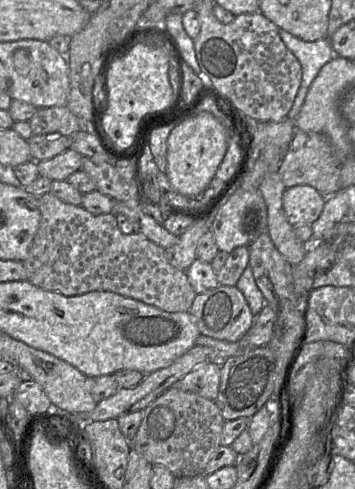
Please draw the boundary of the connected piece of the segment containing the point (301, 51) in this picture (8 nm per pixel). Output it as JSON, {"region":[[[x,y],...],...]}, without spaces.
{"region":[[[279,29],[279,35],[302,66],[301,85],[286,117],[286,119],[295,120],[306,99],[312,82],[321,68],[335,56],[335,52],[331,40],[328,38],[307,42],[283,29]]]}

